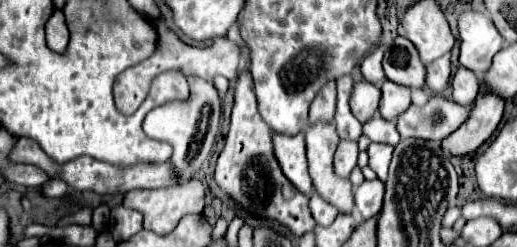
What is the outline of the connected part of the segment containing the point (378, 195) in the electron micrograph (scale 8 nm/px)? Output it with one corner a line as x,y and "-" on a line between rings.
365,180
355,190
355,206
363,220
377,216
381,212
383,196
385,196
385,184
381,180

